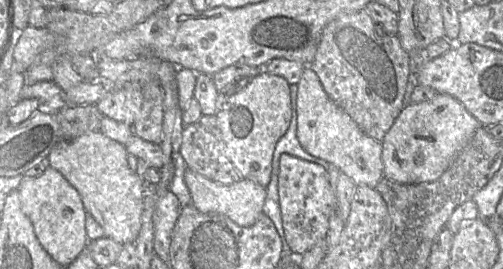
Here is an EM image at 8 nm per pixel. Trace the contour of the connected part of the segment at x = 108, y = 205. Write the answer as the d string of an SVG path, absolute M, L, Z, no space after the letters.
M100 131L72 140L60 140L47 156L49 166L59 171L79 193L86 212L102 227L105 237L121 245L135 243L143 212L143 186L128 166L125 146Z

